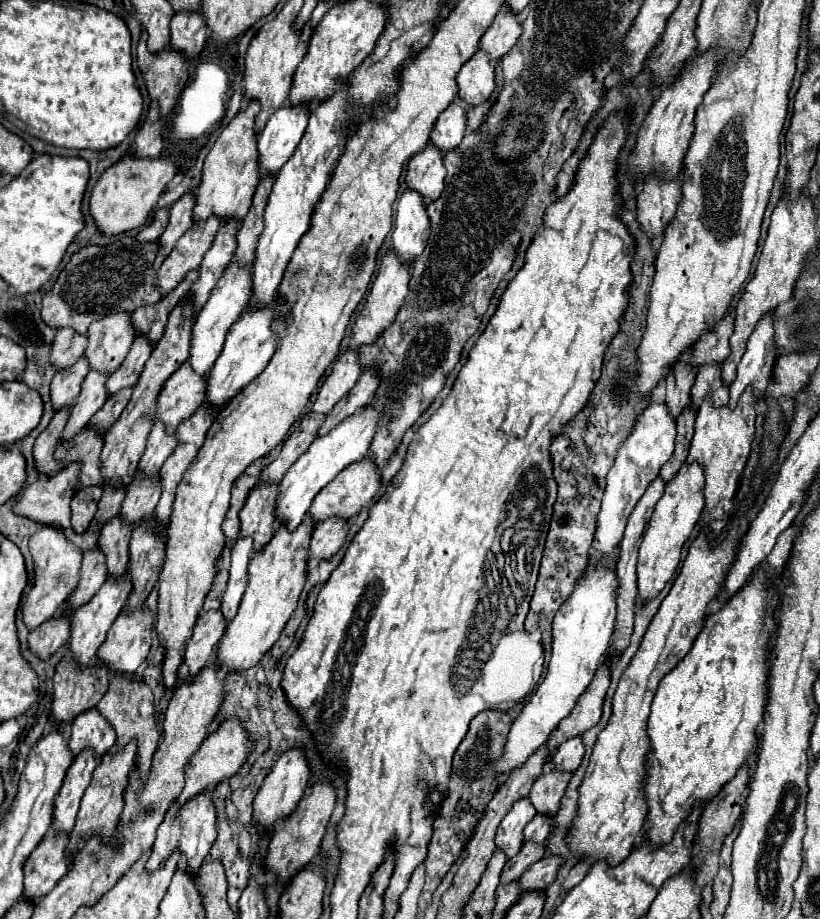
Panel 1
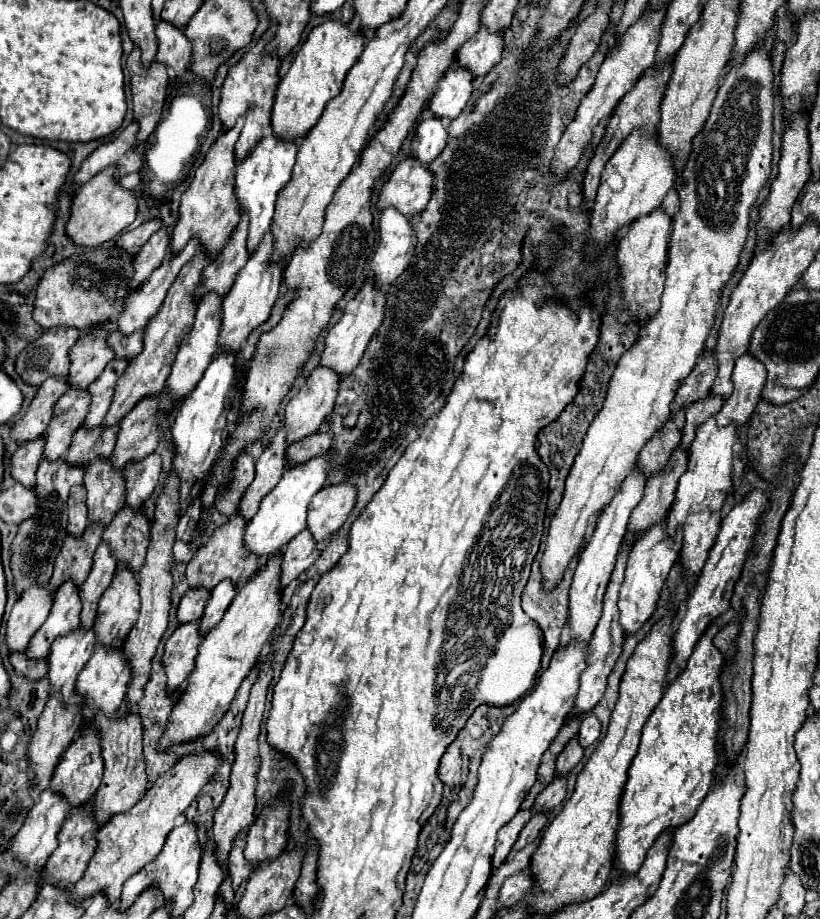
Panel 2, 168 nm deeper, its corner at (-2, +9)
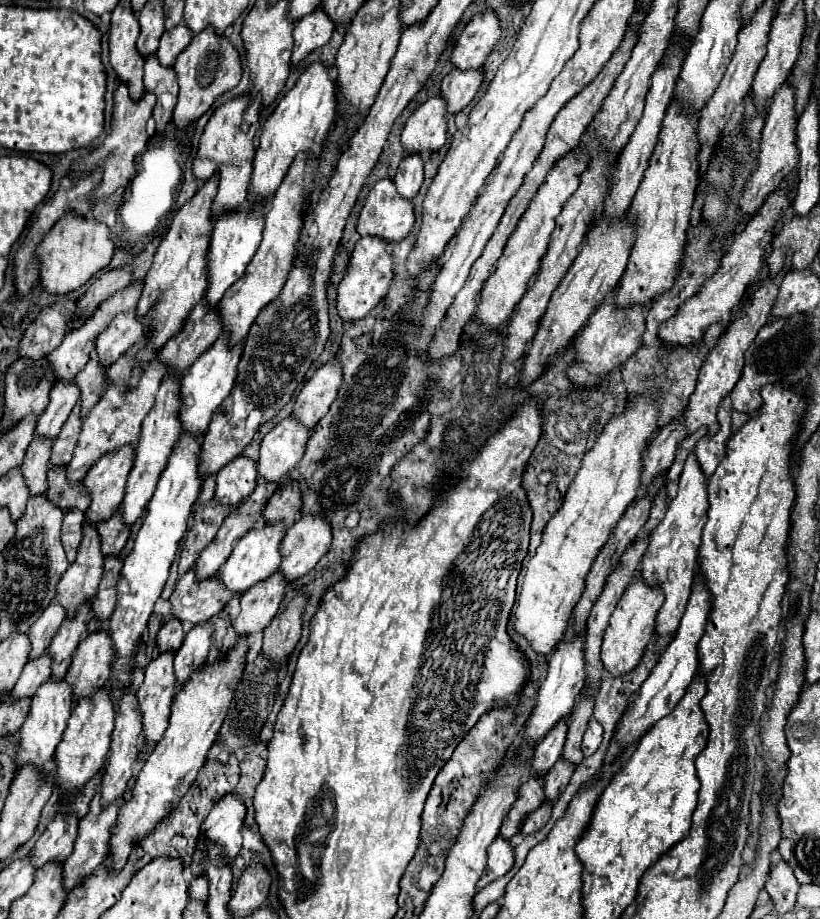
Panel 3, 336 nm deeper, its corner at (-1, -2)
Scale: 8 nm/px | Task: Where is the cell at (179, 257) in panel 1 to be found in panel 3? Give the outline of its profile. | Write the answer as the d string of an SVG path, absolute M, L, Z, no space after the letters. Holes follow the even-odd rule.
M136 310L128 314L118 314L110 326L98 336L96 340L96 352L104 366L114 364L122 352L126 352L132 344L144 338L146 332L146 320L138 320Z

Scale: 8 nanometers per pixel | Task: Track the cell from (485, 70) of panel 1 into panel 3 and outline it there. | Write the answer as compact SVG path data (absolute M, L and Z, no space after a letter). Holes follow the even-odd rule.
M432 96L408 118L402 132L402 144L412 152L440 150L446 144L446 130L446 100L442 100L442 96Z

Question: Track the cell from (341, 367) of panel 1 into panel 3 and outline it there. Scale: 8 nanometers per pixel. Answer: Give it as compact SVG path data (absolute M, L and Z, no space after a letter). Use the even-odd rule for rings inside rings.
M294 416L276 424L260 444L258 474L270 482L280 482L304 456L304 448L314 430L298 424Z

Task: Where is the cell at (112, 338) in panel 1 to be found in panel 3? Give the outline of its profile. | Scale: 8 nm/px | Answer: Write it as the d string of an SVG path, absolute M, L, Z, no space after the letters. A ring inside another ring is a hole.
M74 380L70 384L58 384L58 388L52 388L50 404L46 406L36 424L36 434L56 438L76 402L78 402L78 386L74 384Z

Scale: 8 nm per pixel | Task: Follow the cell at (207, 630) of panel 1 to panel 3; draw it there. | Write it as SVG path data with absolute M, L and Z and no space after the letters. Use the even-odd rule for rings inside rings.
M162 652L146 666L146 678L138 688L138 704L142 710L144 738L152 748L166 732L170 706L178 688L174 680L174 652Z

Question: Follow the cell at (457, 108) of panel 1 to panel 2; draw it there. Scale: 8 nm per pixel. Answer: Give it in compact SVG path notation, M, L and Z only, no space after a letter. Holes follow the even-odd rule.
M427 117L425 121L419 123L411 139L411 155L419 163L429 165L443 151L445 143L447 143L445 123L439 121L437 117Z

